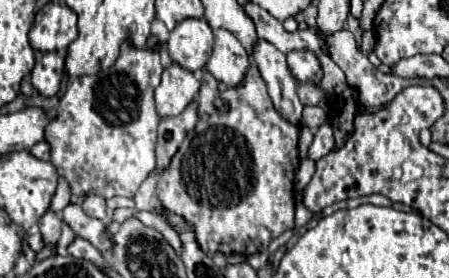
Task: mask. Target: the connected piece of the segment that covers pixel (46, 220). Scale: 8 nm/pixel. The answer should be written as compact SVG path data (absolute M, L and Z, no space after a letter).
M53 212L43 214L43 218L39 220L39 230L43 234L43 242L47 248L57 248L59 236L61 236L61 218Z

